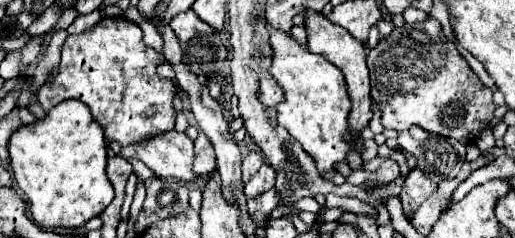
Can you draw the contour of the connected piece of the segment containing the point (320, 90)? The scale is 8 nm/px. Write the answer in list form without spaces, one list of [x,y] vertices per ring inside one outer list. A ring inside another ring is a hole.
[[[270,28],[270,46],[274,54],[268,72],[284,90],[284,102],[276,106],[278,122],[316,160],[320,174],[330,172],[334,170],[336,162],[346,160],[346,152],[350,150],[360,152],[362,148],[360,138],[356,138],[354,146],[344,142],[344,134],[348,132],[348,114],[350,114],[350,98],[346,92],[344,74],[324,56],[310,52],[308,46],[300,46],[288,32]]]

